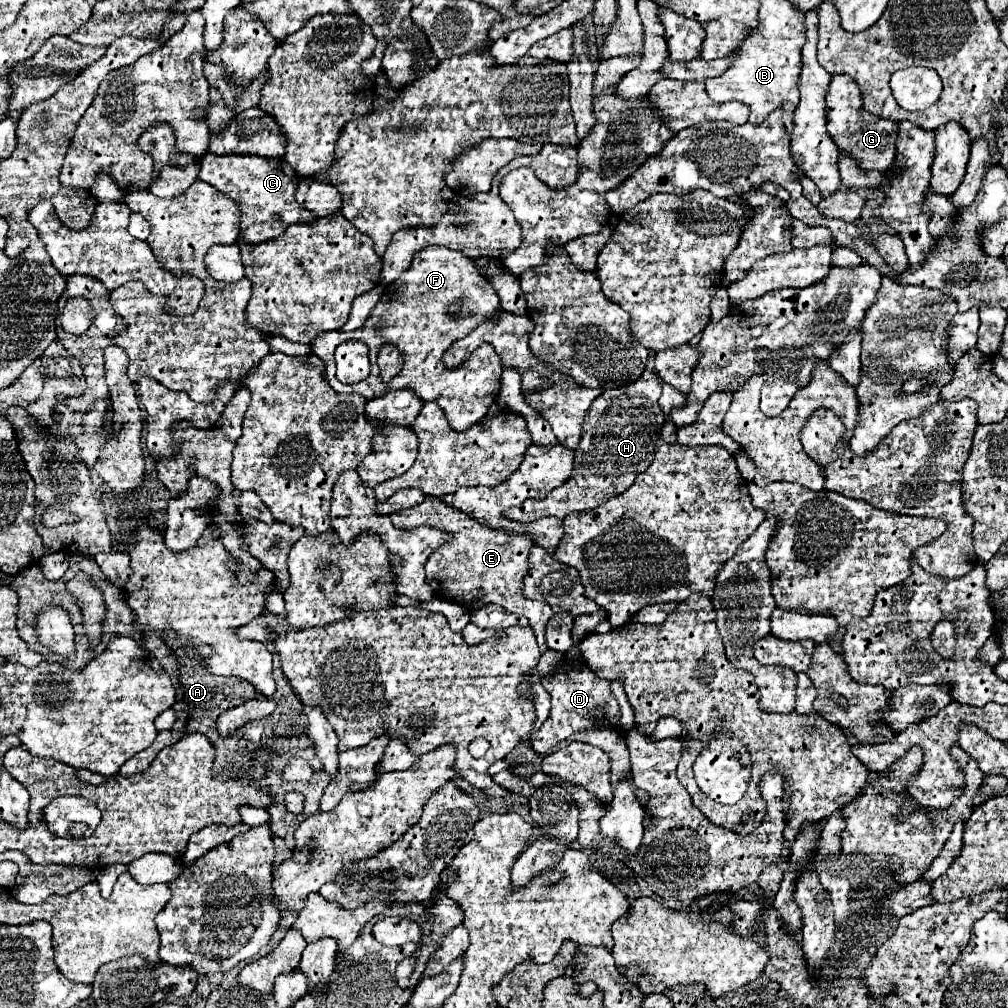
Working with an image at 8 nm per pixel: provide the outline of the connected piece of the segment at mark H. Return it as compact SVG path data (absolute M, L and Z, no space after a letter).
M646 370L642 378L632 384L604 390L592 402L584 418L582 440L576 448L572 478L560 488L554 488L544 500L528 500L516 508L508 508L504 518L524 524L544 516L566 518L572 512L594 510L602 502L626 492L634 484L636 476L644 472L654 460L656 444L664 424L664 414L658 406L660 394L662 382L650 370Z

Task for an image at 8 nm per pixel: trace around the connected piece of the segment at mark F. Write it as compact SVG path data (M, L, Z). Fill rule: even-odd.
M428 246L426 250L420 250L414 256L412 266L396 282L384 288L380 302L372 310L363 328L349 332L324 332L312 344L312 352L318 354L318 358L326 364L328 384L336 392L346 392L346 394L354 392L370 400L370 398L380 398L392 390L410 388L416 392L418 398L422 398L422 402L436 402L444 410L452 430L464 432L472 424L480 422L486 416L488 406L496 400L496 394L500 390L500 374L502 374L500 356L496 354L492 344L482 344L462 368L448 370L442 362L442 354L450 344L468 336L486 318L496 318L498 314L500 314L498 296L492 290L488 278L480 276L472 260L444 246ZM456 300L462 304L462 312L458 320L446 314L446 306ZM353 339L368 346L372 372L366 380L348 386L338 382L334 374L334 350L338 348L340 342ZM385 343L398 346L400 352L404 354L404 368L390 382L382 382L376 364L378 350Z

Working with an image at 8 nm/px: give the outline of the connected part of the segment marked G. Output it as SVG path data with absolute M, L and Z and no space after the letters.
M846 74L832 76L828 94L826 94L826 114L828 114L828 134L842 152L852 154L864 170L888 170L894 160L896 144L896 122L882 120L862 108L862 94L858 84Z

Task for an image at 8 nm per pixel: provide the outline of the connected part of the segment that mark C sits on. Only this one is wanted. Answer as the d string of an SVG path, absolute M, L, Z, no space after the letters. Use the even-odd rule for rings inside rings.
M206 154L202 156L198 180L218 188L222 194L230 196L238 204L242 214L240 230L246 244L260 244L278 238L292 224L310 224L316 220L312 212L296 202L294 192L300 178L284 158Z

